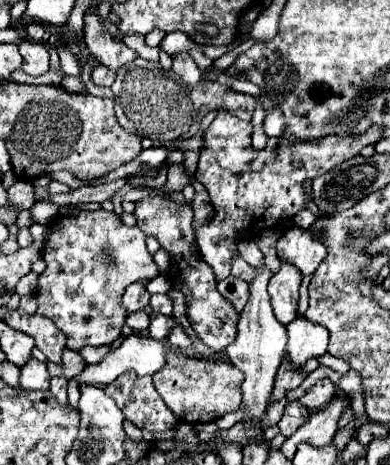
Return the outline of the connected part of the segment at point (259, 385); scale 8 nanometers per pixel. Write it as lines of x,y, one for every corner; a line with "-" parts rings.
266,266
258,268
258,276
250,284
250,300
244,306
244,310
240,312
236,342
232,342
232,346
228,346
228,350
226,350
228,360
244,372
242,400
244,400
246,410
248,410
244,420
260,418
266,412
270,392
272,392
272,384
274,384
274,376
276,376
276,370
282,362
286,340
288,340
286,328
280,322
276,322
276,318
274,318
274,312
272,312
272,306
270,306
270,296
266,292
266,284
268,284
270,276
272,274

